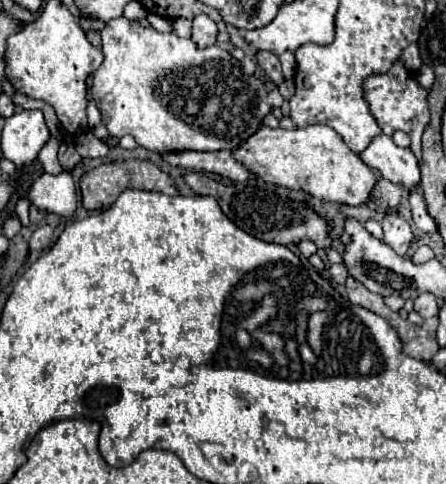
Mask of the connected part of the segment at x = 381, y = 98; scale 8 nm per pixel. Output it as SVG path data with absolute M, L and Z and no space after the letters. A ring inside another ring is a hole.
M397 59L387 73L371 75L363 83L363 95L369 105L371 115L375 117L377 125L385 135L401 129L411 137L411 151L421 161L421 137L425 127L429 125L429 107L427 107L427 95L429 89L423 89L411 69L403 65L401 59Z

